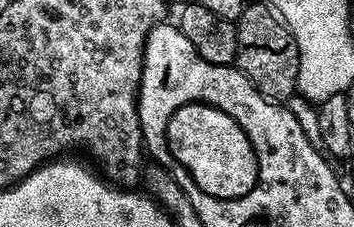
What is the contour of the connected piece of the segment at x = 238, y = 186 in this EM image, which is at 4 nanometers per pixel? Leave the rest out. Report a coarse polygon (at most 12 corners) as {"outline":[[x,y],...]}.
{"outline":[[214,105],[178,108],[175,160],[212,197],[252,191],[258,158]]}

